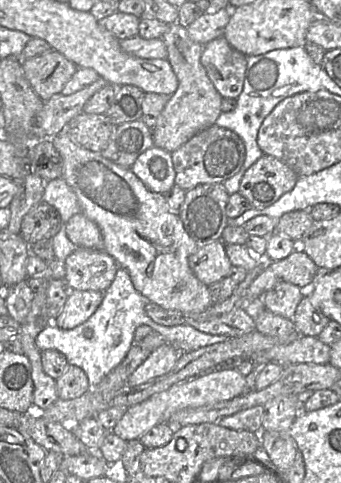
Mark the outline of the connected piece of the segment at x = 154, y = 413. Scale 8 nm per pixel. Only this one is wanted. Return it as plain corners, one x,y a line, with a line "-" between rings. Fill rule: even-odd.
220,368
211,372
205,372
195,378
187,378
169,389
156,393
145,401
129,407
125,410
112,432
126,442
132,439
139,439
153,426
167,424
170,417
182,409
197,408
231,400
243,393
247,393
245,376
236,368

